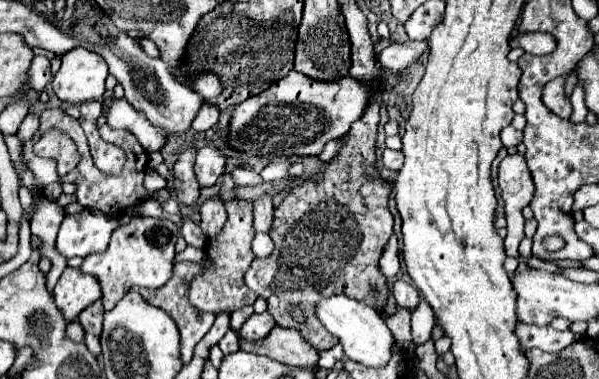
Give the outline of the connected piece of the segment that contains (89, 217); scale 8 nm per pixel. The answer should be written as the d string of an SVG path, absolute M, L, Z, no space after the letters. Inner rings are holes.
M83 210L81 216L67 214L57 236L57 250L65 258L85 258L93 252L103 252L117 226L119 220L97 210Z

